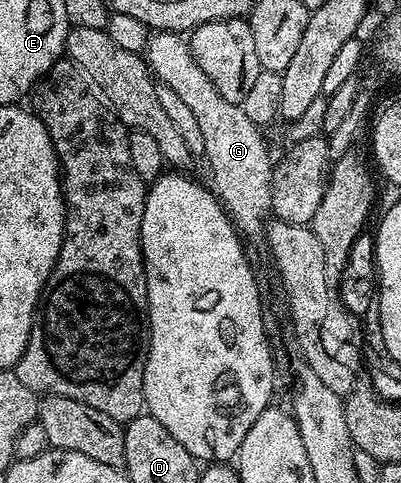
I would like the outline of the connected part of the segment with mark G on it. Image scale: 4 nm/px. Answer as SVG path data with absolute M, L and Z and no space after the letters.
M154 32L149 39L147 64L154 78L171 87L195 115L203 134L203 157L209 160L209 173L213 176L212 188L233 223L246 238L260 233L262 236L271 217L271 175L275 164L274 158L269 158L269 149L261 134L264 132L243 115L240 105L223 99L223 95L215 91L215 83L203 75L203 67L195 63L189 42L182 34Z

